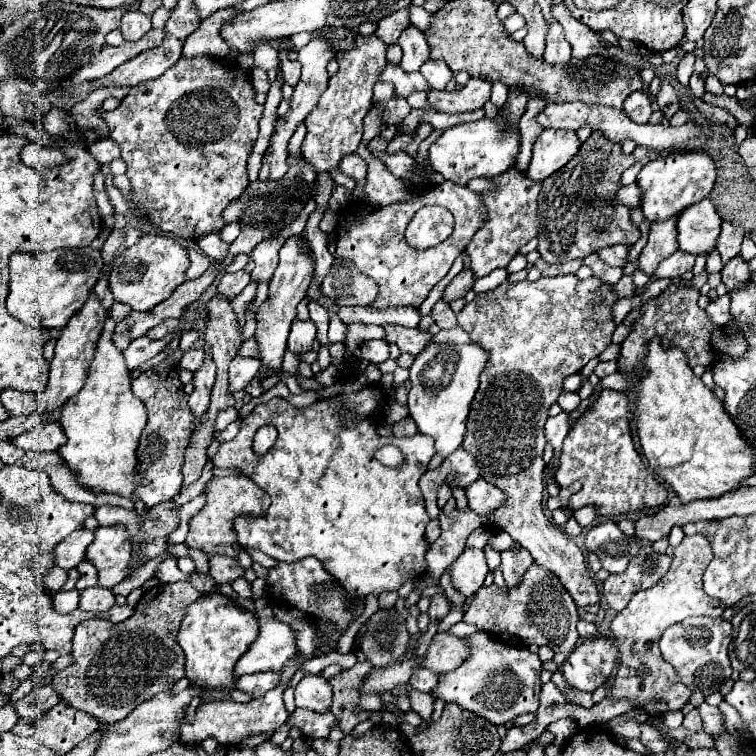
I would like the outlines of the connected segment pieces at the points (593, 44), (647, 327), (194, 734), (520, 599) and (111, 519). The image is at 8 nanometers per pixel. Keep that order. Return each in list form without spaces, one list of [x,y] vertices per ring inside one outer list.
[[[552,5],[552,17],[564,27],[564,35],[568,39],[568,43],[572,45],[572,55],[578,59],[602,53],[604,45],[598,39],[598,33],[594,33],[590,27],[586,27],[584,23],[576,21],[570,11],[566,9],[566,5]]]
[[[670,285],[656,299],[650,299],[648,303],[644,303],[642,309],[640,309],[642,317],[636,321],[634,331],[622,343],[622,353],[620,353],[620,359],[618,359],[620,371],[628,371],[628,373],[634,373],[634,375],[640,375],[644,349],[646,349],[646,343],[650,341],[650,337],[662,337],[662,343],[666,347],[670,347],[670,345],[680,347],[686,353],[686,357],[690,361],[690,367],[696,367],[696,365],[712,367],[720,359],[720,353],[722,355],[730,355],[730,357],[742,357],[746,353],[748,343],[742,341],[742,335],[726,337],[722,333],[722,327],[712,325],[712,321],[706,315],[706,311],[702,311],[696,305],[698,297],[700,295],[698,295],[698,291],[694,287],[686,289],[686,287]]]
[[[296,655],[292,661],[288,661],[280,671],[280,683],[272,691],[268,691],[264,697],[260,697],[256,701],[250,701],[250,703],[242,705],[242,703],[234,703],[234,701],[228,699],[228,701],[212,701],[212,703],[198,705],[194,723],[188,725],[186,719],[182,721],[182,727],[180,727],[182,737],[180,737],[180,741],[182,743],[202,743],[204,739],[212,737],[220,745],[234,745],[234,743],[242,741],[244,737],[250,737],[250,735],[274,733],[274,729],[284,725],[286,719],[288,719],[288,711],[284,709],[284,703],[282,703],[282,693],[288,687],[288,683],[294,677],[294,673],[300,669],[300,665],[304,661],[308,661],[308,659],[312,659],[312,657],[310,655]]]
[[[532,565],[528,573],[524,575],[524,583],[516,589],[498,589],[498,587],[480,587],[474,593],[474,601],[464,613],[464,621],[480,627],[482,631],[498,637],[504,643],[512,645],[546,645],[554,653],[564,653],[570,655],[576,647],[578,641],[578,607],[560,585],[558,577],[554,573],[548,573],[546,569],[540,569],[540,565]]]
[[[102,505],[96,509],[94,517],[98,519],[98,525],[116,525],[116,523],[122,523],[126,525],[126,529],[130,531],[132,537],[136,537],[136,533],[140,533],[140,519],[136,517],[134,511],[128,511],[128,509],[122,509],[122,507],[112,507],[112,505]]]

